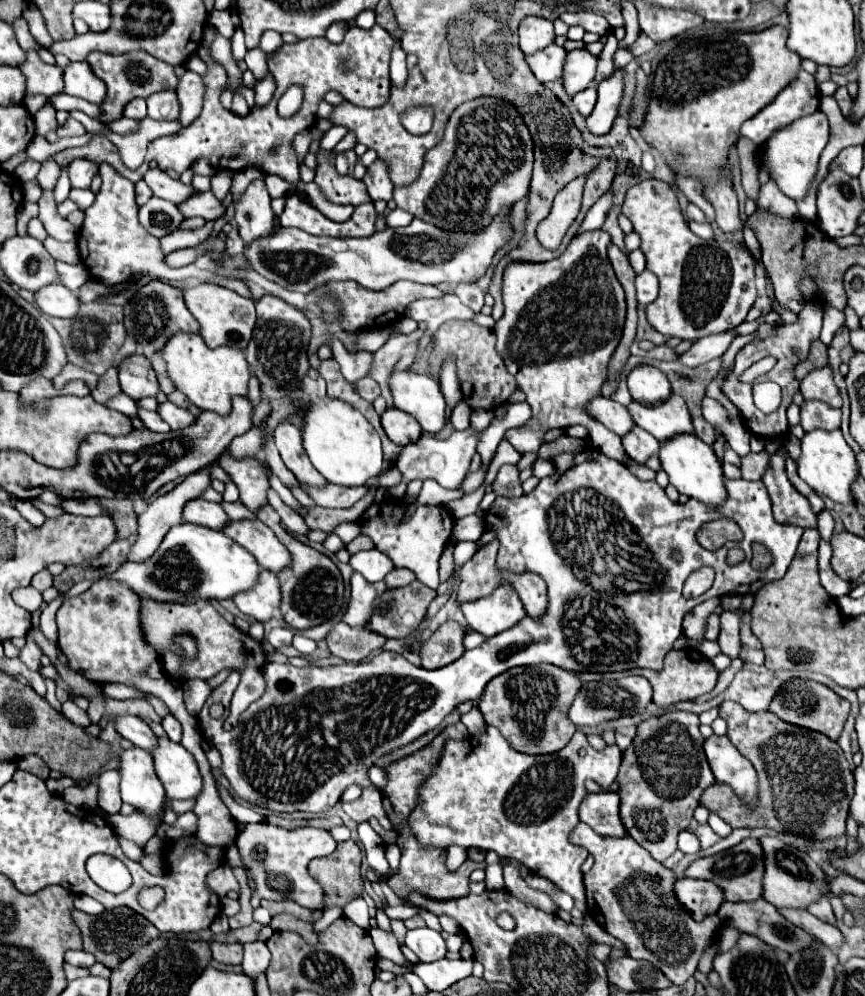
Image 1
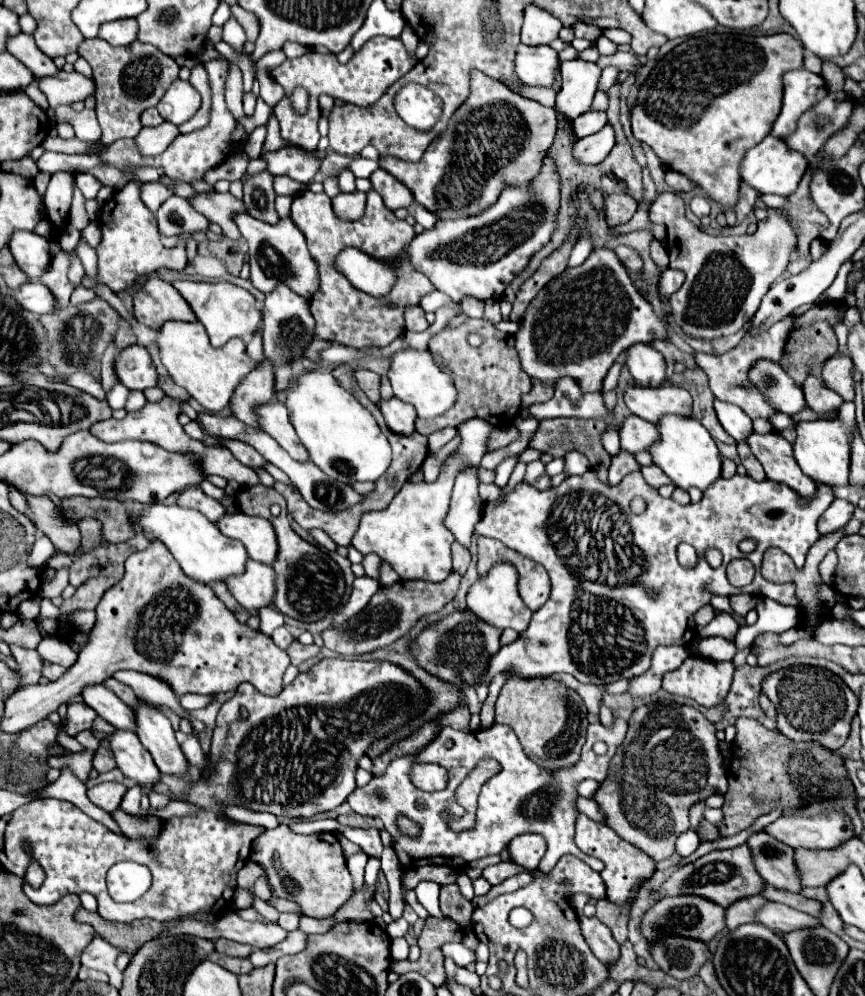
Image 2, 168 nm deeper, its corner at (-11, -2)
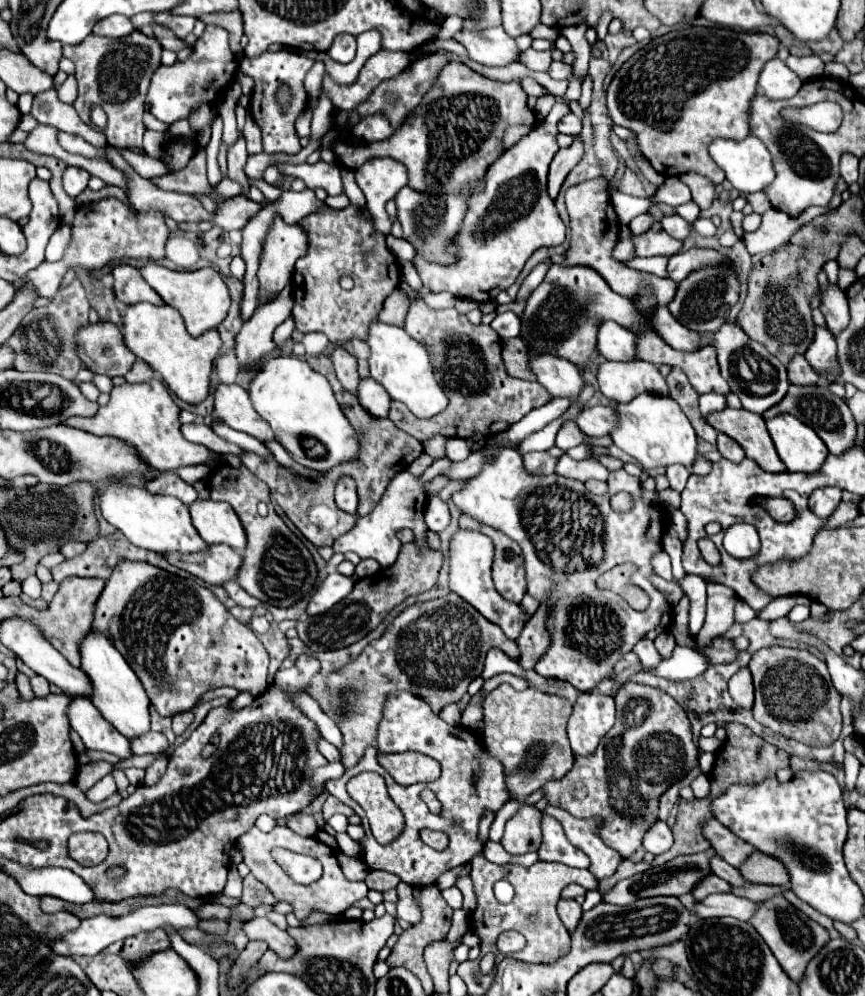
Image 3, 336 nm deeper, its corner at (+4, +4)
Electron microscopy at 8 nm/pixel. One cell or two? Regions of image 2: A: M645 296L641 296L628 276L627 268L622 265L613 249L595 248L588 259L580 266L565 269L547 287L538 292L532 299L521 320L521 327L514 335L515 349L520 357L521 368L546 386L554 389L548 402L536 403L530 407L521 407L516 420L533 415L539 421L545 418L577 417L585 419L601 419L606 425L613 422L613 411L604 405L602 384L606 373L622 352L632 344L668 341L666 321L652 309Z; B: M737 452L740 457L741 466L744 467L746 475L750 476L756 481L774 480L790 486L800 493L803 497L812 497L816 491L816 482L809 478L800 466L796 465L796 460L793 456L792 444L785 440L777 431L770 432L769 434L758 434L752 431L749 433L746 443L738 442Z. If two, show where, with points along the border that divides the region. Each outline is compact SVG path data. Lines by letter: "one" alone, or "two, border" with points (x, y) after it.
A: two, border (552, 386), (562, 376), (568, 375), (573, 377), (583, 390), (601, 391)
B: two, border (746, 442), (751, 453), (762, 466), (767, 476)

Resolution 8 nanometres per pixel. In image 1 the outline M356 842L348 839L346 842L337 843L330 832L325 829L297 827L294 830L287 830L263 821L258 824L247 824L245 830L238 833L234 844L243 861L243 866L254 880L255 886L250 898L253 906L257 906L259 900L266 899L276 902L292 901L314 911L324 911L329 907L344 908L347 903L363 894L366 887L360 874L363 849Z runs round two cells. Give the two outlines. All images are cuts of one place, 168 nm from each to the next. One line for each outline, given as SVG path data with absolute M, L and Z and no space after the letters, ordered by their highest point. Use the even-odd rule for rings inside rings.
M267 821L249 823L245 830L238 833L234 844L243 866L254 880L255 886L250 898L253 906L257 906L259 900L266 899L276 902L292 901L314 911L323 909L323 887L308 874L308 865L311 859L335 852L338 843L328 830L313 827L287 830Z
M357 841L339 842L335 852L310 860L308 874L323 887L323 909L344 908L363 894L365 883L360 874L363 849Z

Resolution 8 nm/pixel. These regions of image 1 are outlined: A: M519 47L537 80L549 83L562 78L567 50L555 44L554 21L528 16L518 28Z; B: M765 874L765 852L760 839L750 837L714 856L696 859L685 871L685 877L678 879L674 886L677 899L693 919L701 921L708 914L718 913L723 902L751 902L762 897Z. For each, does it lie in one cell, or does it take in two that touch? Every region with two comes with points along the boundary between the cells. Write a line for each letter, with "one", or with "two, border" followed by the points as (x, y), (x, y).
A: two, border (554, 43), (540, 49), (526, 56)
B: two, border (685, 877), (696, 877), (714, 881), (722, 889), (725, 901)

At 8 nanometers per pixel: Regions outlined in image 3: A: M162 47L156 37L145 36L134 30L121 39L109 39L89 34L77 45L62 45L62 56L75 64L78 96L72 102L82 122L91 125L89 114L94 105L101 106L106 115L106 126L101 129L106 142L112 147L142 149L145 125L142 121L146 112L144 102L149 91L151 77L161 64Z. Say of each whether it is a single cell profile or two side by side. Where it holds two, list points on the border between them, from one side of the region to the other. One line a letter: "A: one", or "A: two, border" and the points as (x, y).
A: one

